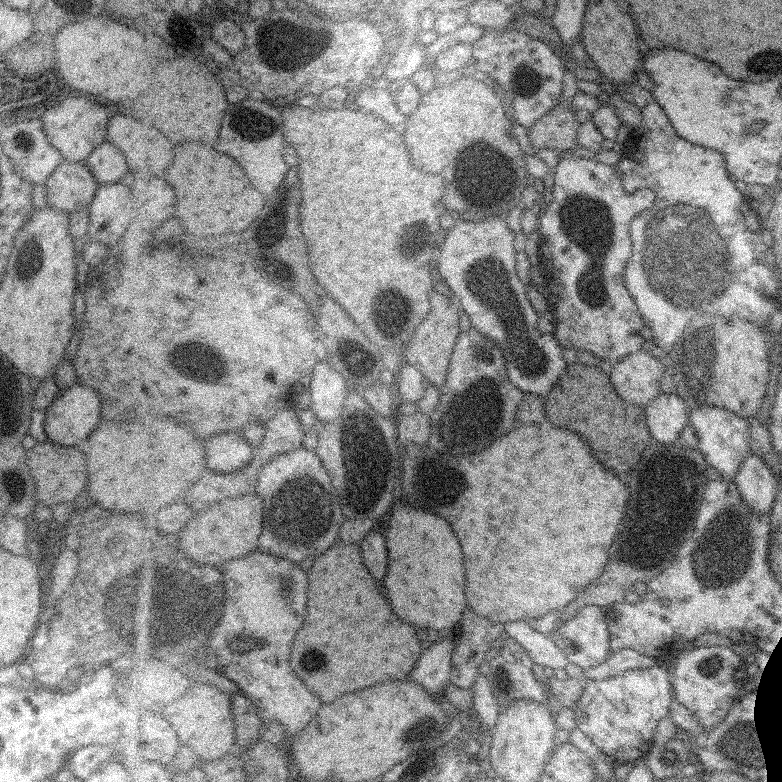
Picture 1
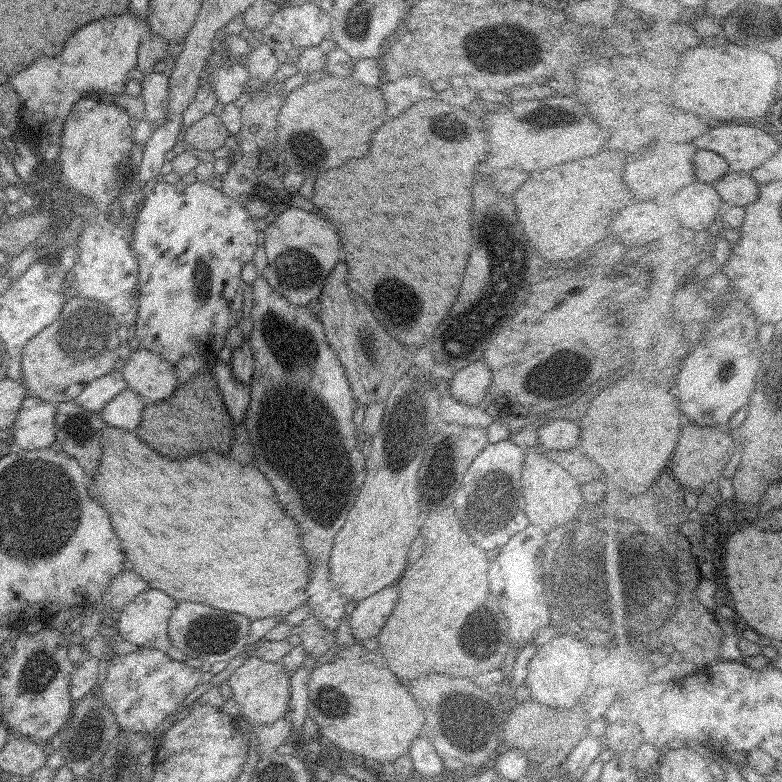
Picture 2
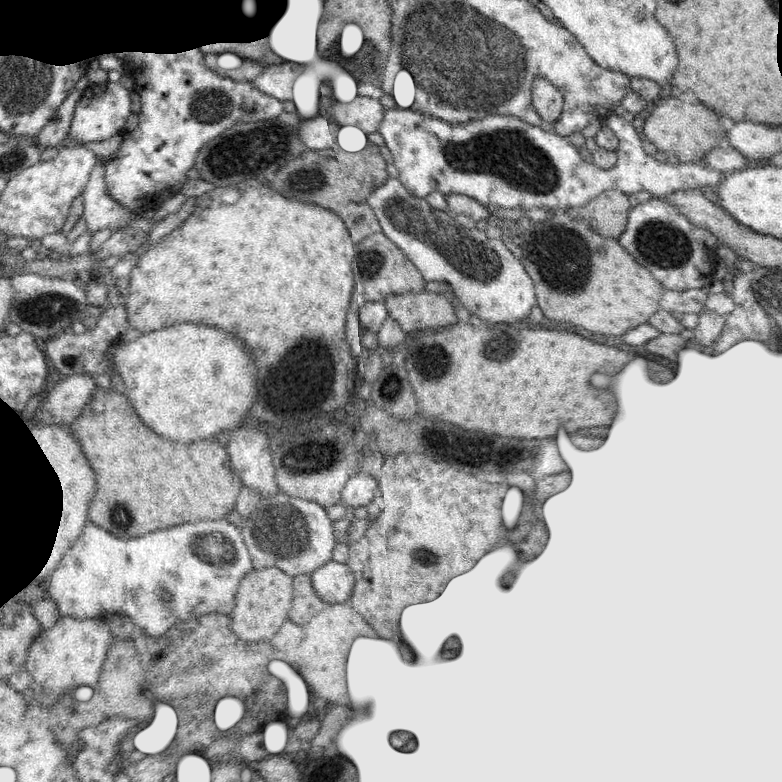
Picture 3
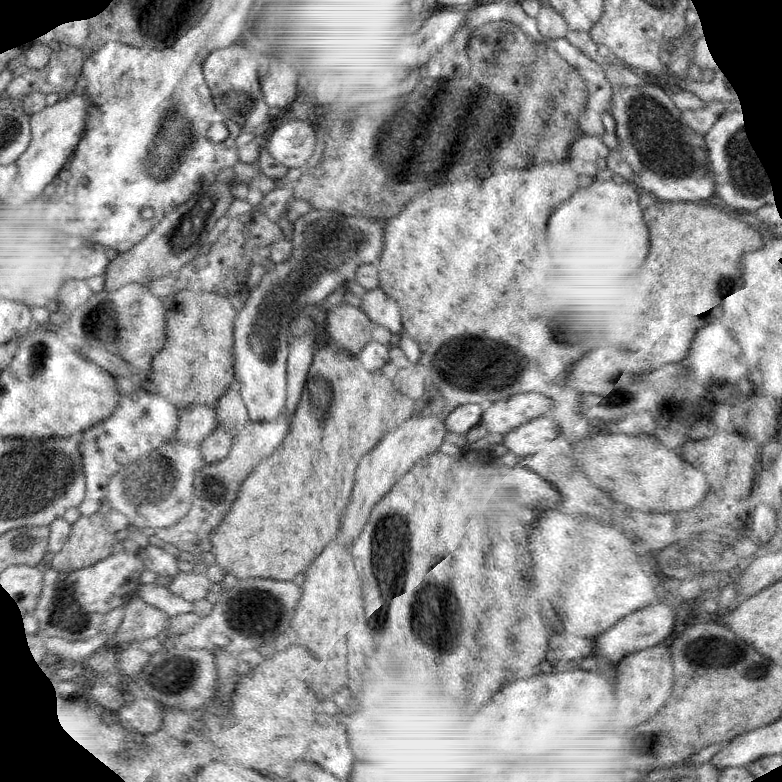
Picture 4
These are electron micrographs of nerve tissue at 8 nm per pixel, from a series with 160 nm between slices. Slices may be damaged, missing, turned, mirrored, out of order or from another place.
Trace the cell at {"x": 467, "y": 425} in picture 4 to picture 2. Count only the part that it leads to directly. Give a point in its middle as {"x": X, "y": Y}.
{"x": 471, "y": 385}

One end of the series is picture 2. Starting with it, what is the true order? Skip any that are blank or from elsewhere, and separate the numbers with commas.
2, 1, 3, 4

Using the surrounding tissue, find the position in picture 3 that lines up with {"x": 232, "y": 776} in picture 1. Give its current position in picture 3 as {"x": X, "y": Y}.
{"x": 24, "y": 629}

